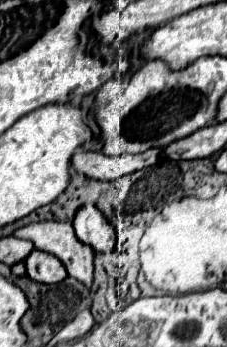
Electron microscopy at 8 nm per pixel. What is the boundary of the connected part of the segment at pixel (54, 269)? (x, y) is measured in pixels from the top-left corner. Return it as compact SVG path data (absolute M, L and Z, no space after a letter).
M33 249L29 253L25 265L27 265L27 275L39 283L61 283L67 277L67 271L61 265L61 261L57 261L57 257L53 257L51 253L39 249Z

